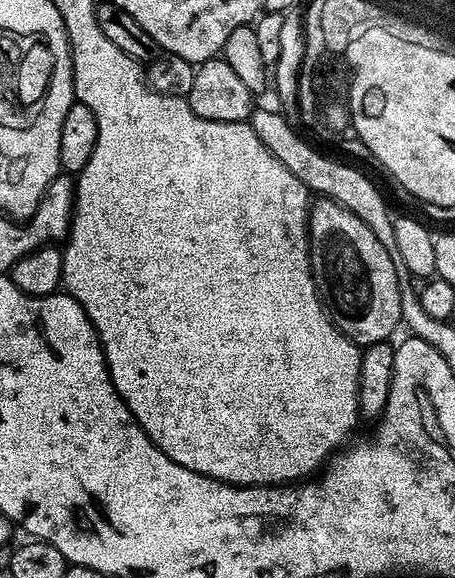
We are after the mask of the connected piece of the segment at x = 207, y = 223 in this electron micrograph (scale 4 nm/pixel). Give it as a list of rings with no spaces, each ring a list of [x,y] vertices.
[[[100,23],[95,25],[70,25],[66,28],[66,38],[70,40],[70,58],[74,68],[74,96],[77,104],[88,107],[92,115],[96,115],[96,151],[92,151],[92,159],[88,159],[88,167],[77,174],[76,188],[74,190],[74,211],[70,219],[68,236],[64,241],[62,252],[62,285],[65,292],[74,297],[84,307],[88,319],[94,324],[98,333],[98,339],[102,343],[102,354],[106,357],[106,367],[110,370],[110,381],[118,392],[122,402],[128,407],[130,414],[138,421],[139,427],[148,435],[148,439],[168,459],[188,467],[192,471],[202,473],[205,477],[211,477],[217,481],[224,481],[227,485],[285,485],[287,483],[298,483],[311,475],[317,474],[327,464],[328,459],[335,456],[336,451],[341,450],[346,439],[340,435],[322,449],[322,429],[342,429],[346,425],[346,413],[358,413],[358,380],[360,379],[360,363],[362,362],[362,349],[355,341],[343,335],[341,331],[330,322],[329,317],[323,315],[321,301],[318,300],[318,289],[314,286],[314,278],[310,276],[310,243],[306,235],[306,218],[312,204],[312,194],[304,182],[296,179],[264,143],[256,135],[256,131],[246,121],[233,121],[232,123],[220,123],[212,119],[200,119],[192,111],[189,100],[185,97],[173,97],[168,94],[154,92],[147,85],[144,69],[139,62],[132,61],[126,54],[122,54],[119,47],[114,47],[104,32],[100,29]]]

